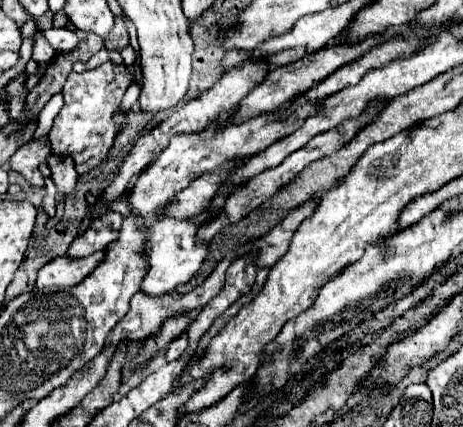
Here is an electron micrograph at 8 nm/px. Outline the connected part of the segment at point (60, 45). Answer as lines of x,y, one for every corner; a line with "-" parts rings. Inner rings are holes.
49,27
49,29
43,29
41,35
47,39
47,43
57,49
57,51
67,51
67,49
73,49
77,45
77,37
75,33
67,31
65,27

